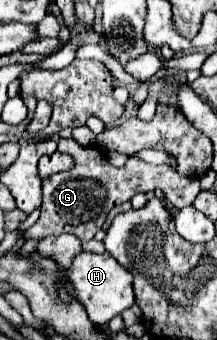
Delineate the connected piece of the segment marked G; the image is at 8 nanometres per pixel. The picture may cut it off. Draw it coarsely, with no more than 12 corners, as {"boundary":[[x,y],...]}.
{"boundary":[[59,139],[75,165],[43,179],[25,239],[89,241],[115,205],[161,189],[191,205],[199,179],[135,155],[117,169],[95,145]]}

